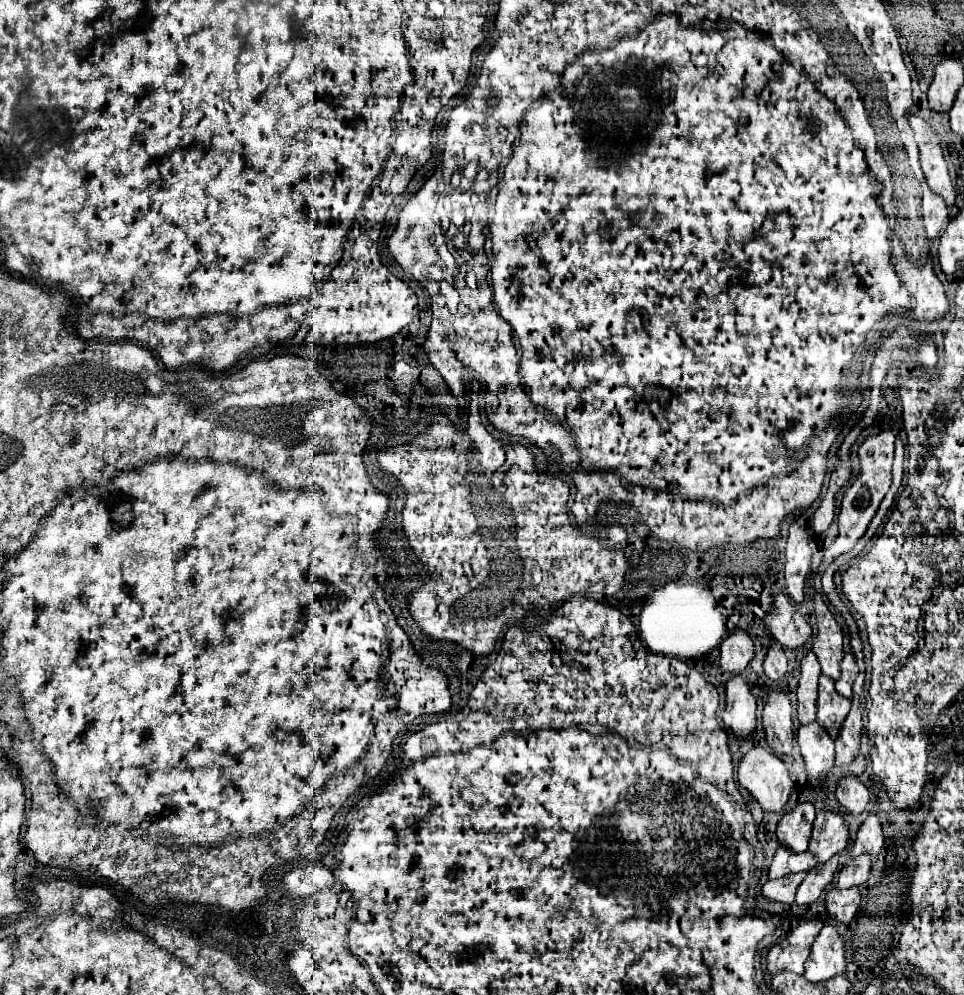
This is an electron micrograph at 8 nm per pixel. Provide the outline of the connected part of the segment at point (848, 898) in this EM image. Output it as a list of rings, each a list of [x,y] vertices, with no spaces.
[[[830,890],[826,894],[826,914],[836,924],[850,924],[860,910],[860,890]]]

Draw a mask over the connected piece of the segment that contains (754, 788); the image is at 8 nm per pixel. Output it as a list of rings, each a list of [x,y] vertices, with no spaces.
[[[752,748],[742,758],[738,782],[754,796],[764,812],[784,812],[794,786],[786,764],[766,748]]]

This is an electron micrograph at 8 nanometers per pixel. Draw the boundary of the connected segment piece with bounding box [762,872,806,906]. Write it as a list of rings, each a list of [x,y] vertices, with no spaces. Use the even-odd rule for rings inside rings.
[[[800,872],[800,874],[794,874],[794,876],[786,876],[786,878],[778,878],[778,880],[768,880],[762,886],[762,896],[766,900],[778,902],[782,906],[790,906],[794,902],[796,890],[798,890],[800,882],[804,880],[804,876],[806,874]]]

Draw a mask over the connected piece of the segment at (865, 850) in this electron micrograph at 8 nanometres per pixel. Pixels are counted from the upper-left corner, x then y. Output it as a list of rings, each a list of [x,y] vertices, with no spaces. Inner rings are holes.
[[[868,814],[868,818],[860,826],[854,846],[850,850],[850,860],[854,860],[856,856],[862,856],[862,854],[868,854],[874,860],[874,858],[878,858],[882,848],[884,848],[884,836],[882,836],[882,824],[878,820],[878,814]]]

